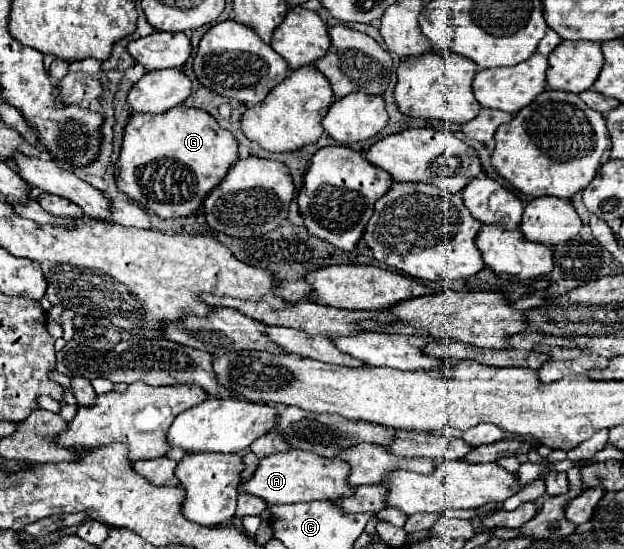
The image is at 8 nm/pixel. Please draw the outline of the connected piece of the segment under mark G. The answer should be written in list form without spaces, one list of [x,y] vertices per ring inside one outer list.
[[[179,104],[163,114],[131,116],[115,164],[115,184],[159,218],[181,218],[201,208],[205,196],[237,160],[237,140],[229,130],[223,130],[209,112]]]

